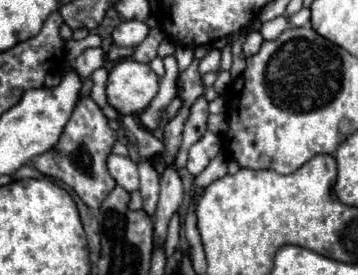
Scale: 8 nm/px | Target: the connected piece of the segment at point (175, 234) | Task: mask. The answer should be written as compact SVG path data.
M175 214L169 222L169 234L167 234L167 242L165 242L165 256L173 256L173 252L179 246L179 214Z

